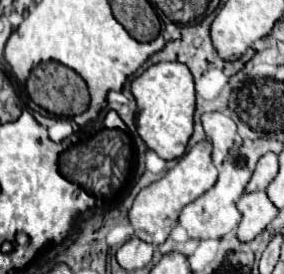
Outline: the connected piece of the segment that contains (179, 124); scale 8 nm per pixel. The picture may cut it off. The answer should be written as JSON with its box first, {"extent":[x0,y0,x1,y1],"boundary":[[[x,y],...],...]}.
{"extent":[131,62,195,160],"boundary":[[[157,62],[131,82],[131,94],[137,100],[137,132],[143,142],[163,160],[183,156],[193,134],[195,86],[189,68],[181,62]]]}

